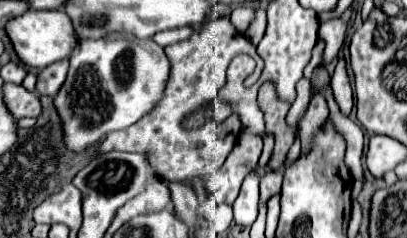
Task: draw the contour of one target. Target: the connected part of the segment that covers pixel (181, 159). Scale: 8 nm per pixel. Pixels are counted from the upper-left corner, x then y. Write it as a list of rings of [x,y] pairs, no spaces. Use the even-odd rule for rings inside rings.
[[[229,17],[215,19],[215,25],[207,23],[199,33],[191,37],[191,41],[167,45],[165,53],[167,53],[167,59],[171,61],[171,77],[163,93],[163,101],[159,101],[159,105],[155,105],[155,109],[151,109],[151,113],[147,113],[147,117],[141,117],[135,125],[109,133],[105,141],[97,145],[97,155],[109,153],[113,149],[139,151],[149,155],[149,161],[155,173],[167,181],[189,181],[195,177],[207,177],[223,165],[235,141],[239,139],[239,133],[243,127],[241,125],[233,125],[233,127],[205,125],[189,133],[189,131],[183,131],[181,117],[195,111],[197,107],[207,105],[219,95],[221,87],[225,85],[227,65],[237,53],[247,53],[257,61],[253,75],[245,79],[245,87],[251,87],[259,79],[263,71],[263,59],[257,55],[255,45],[235,31]]]

